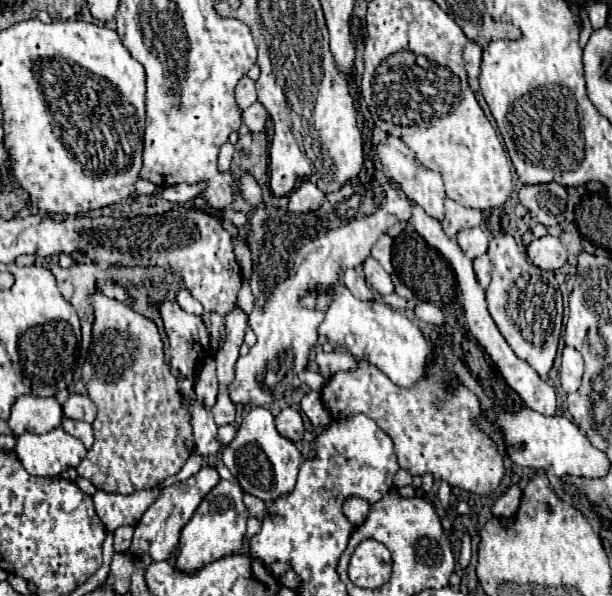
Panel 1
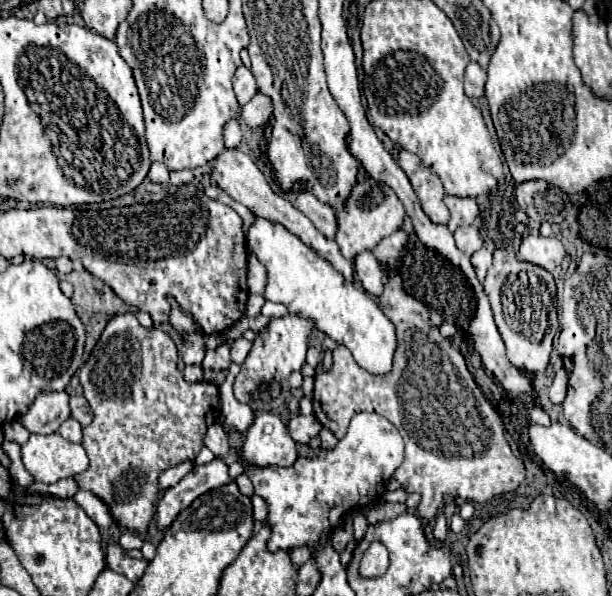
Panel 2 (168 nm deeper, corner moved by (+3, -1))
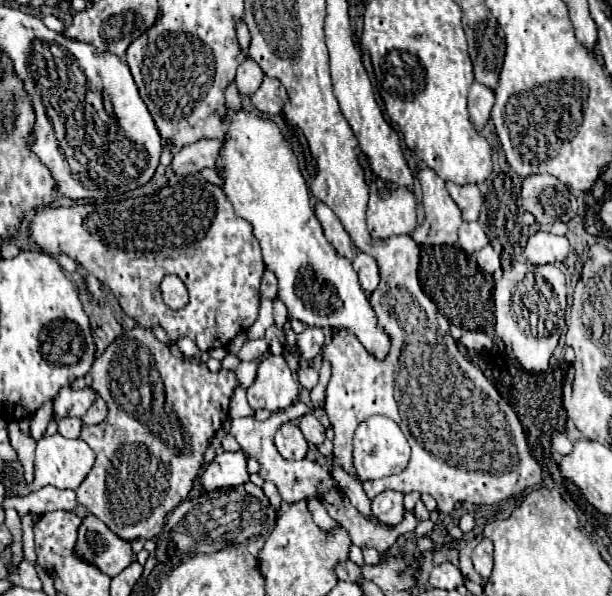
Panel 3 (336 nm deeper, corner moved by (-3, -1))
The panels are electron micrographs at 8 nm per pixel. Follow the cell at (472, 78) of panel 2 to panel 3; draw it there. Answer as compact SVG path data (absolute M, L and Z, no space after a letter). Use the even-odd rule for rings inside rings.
M475 80L469 90L469 116L479 130L483 130L493 104L495 104L495 92L489 86Z

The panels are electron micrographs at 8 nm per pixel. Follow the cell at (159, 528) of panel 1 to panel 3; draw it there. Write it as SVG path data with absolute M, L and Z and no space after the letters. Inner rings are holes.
M221 452L201 472L199 484L203 492L211 492L227 486L241 486L249 482L247 456L243 452Z

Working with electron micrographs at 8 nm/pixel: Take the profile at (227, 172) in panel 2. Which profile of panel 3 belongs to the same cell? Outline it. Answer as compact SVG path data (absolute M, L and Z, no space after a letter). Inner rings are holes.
M199 140L195 144L189 144L187 148L179 150L173 156L171 168L175 170L175 174L181 174L181 176L197 174L205 168L219 170L217 160L219 160L221 148L223 148L221 140Z

